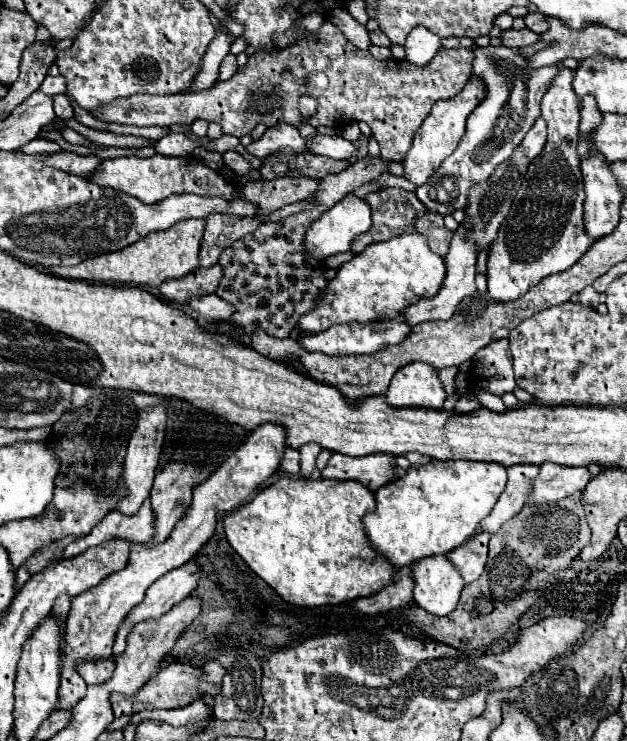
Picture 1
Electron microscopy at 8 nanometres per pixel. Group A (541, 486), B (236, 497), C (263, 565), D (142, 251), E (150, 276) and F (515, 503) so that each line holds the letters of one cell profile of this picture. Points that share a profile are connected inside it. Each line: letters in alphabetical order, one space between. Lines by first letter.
A
B
C
D E
F

